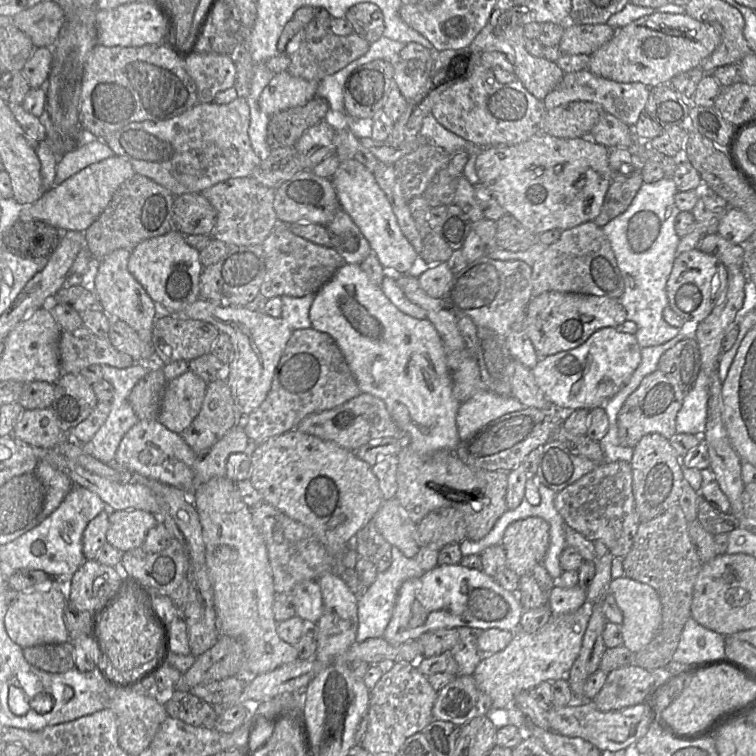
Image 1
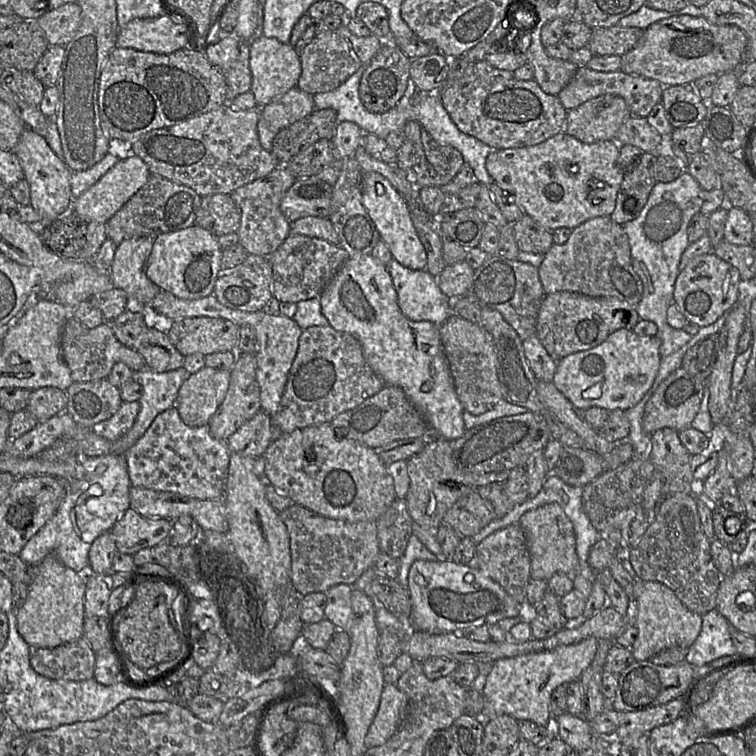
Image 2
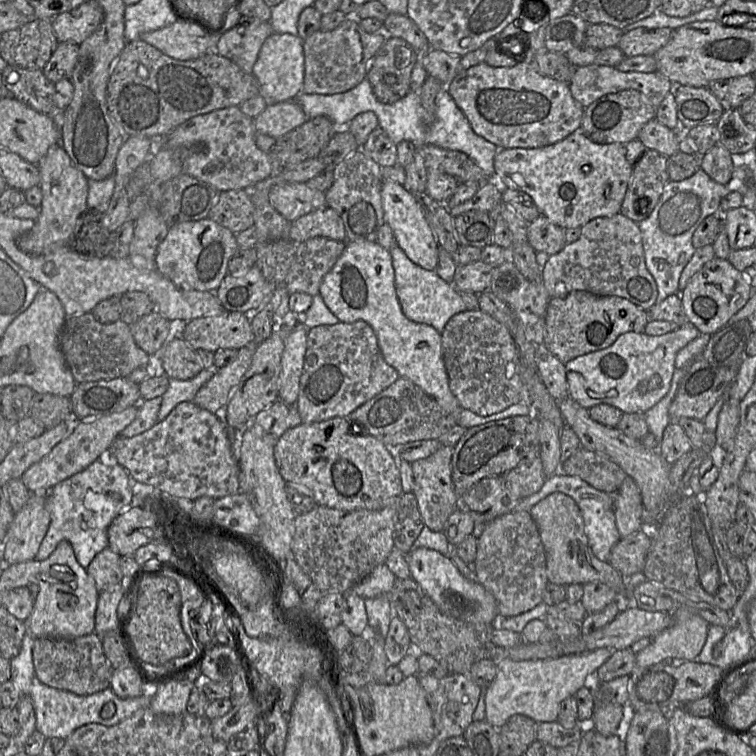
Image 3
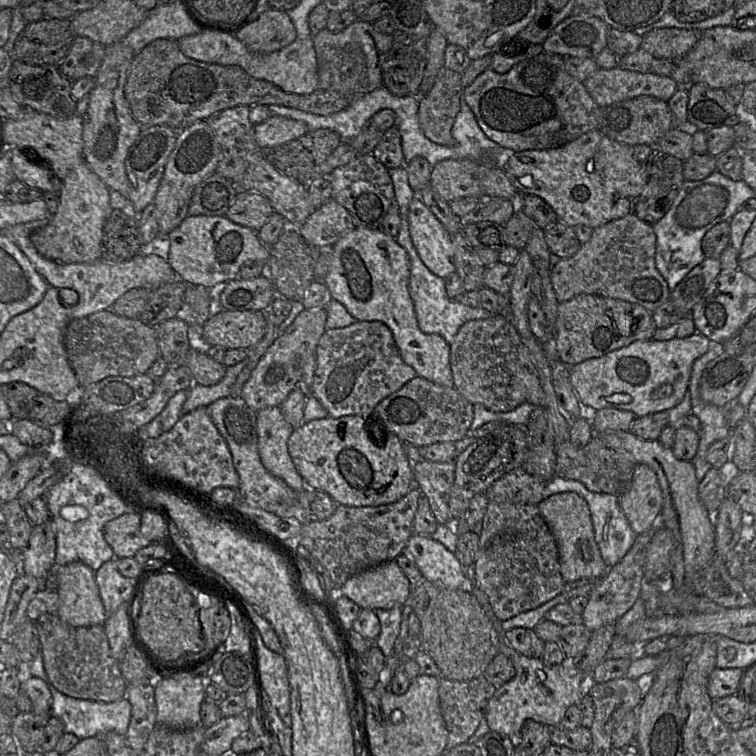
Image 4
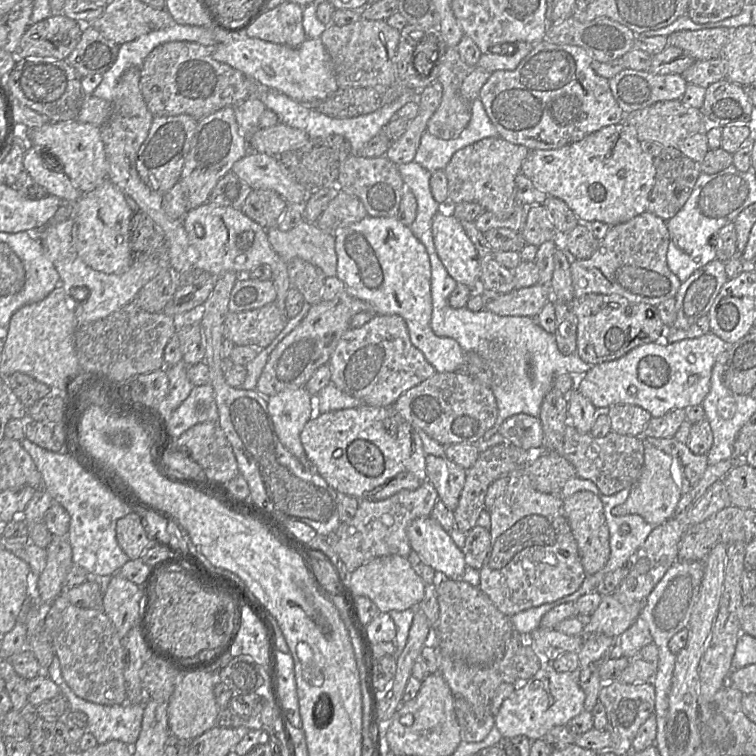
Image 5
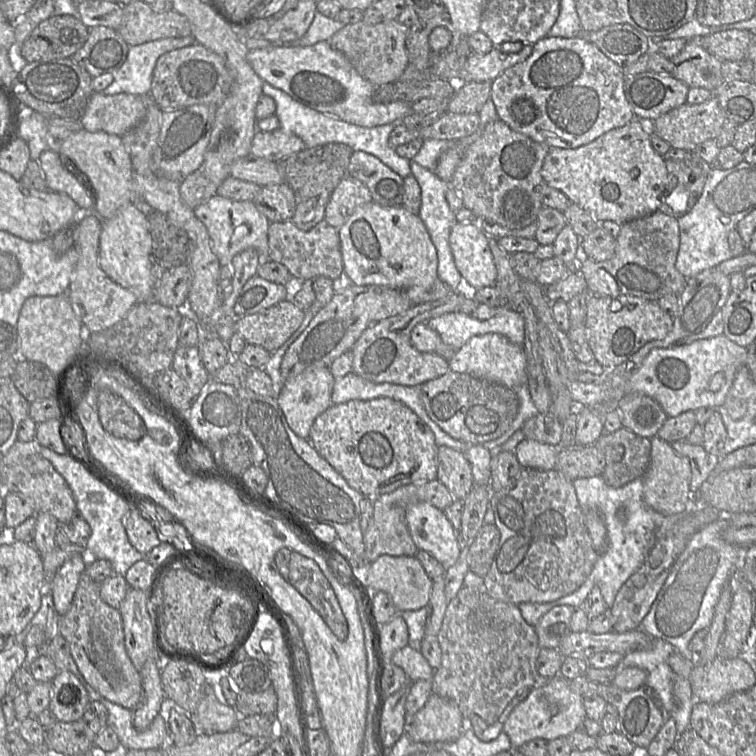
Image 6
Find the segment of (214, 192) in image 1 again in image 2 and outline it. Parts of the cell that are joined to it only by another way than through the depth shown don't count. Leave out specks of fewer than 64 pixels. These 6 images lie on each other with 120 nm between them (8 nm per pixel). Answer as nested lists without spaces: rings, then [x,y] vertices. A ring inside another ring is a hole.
[[[277,167],[268,175],[241,186],[229,195],[241,211],[240,226],[237,230],[239,244],[249,254],[271,256],[290,235],[290,221],[280,210],[280,201],[297,178],[282,167]]]

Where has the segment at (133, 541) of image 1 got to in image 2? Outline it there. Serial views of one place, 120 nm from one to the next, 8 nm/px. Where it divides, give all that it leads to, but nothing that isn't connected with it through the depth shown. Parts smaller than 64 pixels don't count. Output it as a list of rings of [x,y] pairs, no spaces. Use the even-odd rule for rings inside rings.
[[[129,507],[111,529],[118,552],[133,555],[143,548],[166,542],[172,530],[172,520],[153,518]]]

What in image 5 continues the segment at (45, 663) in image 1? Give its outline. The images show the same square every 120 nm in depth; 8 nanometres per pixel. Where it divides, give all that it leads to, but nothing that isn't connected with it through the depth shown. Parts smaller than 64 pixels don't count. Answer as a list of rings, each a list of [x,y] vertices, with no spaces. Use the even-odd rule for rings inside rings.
[[[59,596],[45,616],[45,631],[51,637],[62,677],[77,696],[104,705],[128,701],[124,678],[126,650],[103,609],[81,608]]]

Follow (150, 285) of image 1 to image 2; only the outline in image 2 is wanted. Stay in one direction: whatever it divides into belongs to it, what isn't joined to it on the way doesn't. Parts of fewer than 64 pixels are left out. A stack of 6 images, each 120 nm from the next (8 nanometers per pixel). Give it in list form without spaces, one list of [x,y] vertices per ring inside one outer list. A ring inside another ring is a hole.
[[[195,224],[154,237],[145,272],[161,290],[178,298],[202,298],[213,295],[216,279],[221,272],[221,256],[217,235]]]

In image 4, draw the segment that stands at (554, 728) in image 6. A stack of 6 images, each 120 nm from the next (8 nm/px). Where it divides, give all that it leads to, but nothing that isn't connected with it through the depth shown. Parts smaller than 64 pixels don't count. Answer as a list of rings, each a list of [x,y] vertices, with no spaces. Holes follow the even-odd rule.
[[[467,578],[467,588],[476,597],[485,614],[490,618],[498,634],[499,653],[506,655],[513,663],[516,674],[507,683],[497,688],[486,706],[486,721],[490,731],[518,737],[524,722],[534,720],[549,727],[559,726],[566,710],[579,705],[586,688],[592,683],[592,674],[569,665],[569,660],[555,666],[545,665],[541,658],[530,658],[513,649],[505,640],[505,631],[495,615],[487,595],[476,583]]]

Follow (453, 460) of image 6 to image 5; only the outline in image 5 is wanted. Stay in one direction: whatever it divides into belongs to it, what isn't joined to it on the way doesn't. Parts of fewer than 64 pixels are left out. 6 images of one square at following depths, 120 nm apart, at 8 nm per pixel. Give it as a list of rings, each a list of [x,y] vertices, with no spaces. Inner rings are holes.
[[[426,455],[427,481],[438,493],[439,500],[454,512],[466,481],[466,470],[445,456]]]

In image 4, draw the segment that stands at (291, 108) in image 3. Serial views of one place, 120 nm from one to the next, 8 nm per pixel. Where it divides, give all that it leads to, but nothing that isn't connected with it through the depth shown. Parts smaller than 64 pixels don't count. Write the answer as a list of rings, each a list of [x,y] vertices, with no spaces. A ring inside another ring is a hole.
[[[272,115],[269,119],[254,125],[254,138],[260,148],[275,147],[297,139],[309,131],[299,120]]]

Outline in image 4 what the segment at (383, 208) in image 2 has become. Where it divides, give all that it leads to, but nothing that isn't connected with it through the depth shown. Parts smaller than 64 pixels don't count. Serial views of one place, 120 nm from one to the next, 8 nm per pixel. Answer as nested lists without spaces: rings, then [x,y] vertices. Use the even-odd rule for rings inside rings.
[[[417,195],[409,204],[408,223],[413,245],[425,266],[442,278],[456,272],[449,231]]]

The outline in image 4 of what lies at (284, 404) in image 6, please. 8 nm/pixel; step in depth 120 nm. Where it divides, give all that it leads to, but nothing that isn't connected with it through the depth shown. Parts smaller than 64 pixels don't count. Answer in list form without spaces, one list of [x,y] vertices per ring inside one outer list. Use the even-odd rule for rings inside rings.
[[[279,406],[257,412],[258,452],[262,464],[289,487],[301,490],[307,486],[297,471],[287,446],[295,427],[285,419]]]

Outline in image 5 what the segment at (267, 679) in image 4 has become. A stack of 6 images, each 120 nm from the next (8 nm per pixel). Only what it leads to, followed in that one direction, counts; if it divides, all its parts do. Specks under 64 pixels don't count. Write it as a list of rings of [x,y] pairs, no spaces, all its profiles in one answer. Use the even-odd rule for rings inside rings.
[[[277,650],[270,653],[269,678],[277,710],[293,727],[302,728],[294,664],[290,653],[282,653]]]

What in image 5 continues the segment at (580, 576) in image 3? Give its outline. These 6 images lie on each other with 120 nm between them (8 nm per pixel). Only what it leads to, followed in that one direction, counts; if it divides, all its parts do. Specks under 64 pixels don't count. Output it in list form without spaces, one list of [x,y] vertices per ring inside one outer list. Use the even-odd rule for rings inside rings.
[[[579,491],[563,498],[563,510],[577,542],[586,575],[598,572],[605,566],[610,555],[609,529],[601,500],[589,491]]]

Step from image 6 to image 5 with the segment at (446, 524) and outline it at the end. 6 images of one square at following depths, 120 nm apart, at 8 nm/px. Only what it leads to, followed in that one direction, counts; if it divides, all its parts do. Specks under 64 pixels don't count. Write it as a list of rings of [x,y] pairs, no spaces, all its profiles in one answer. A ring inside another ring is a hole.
[[[430,516],[413,520],[407,528],[411,550],[430,566],[441,578],[458,580],[467,565],[449,533]]]

